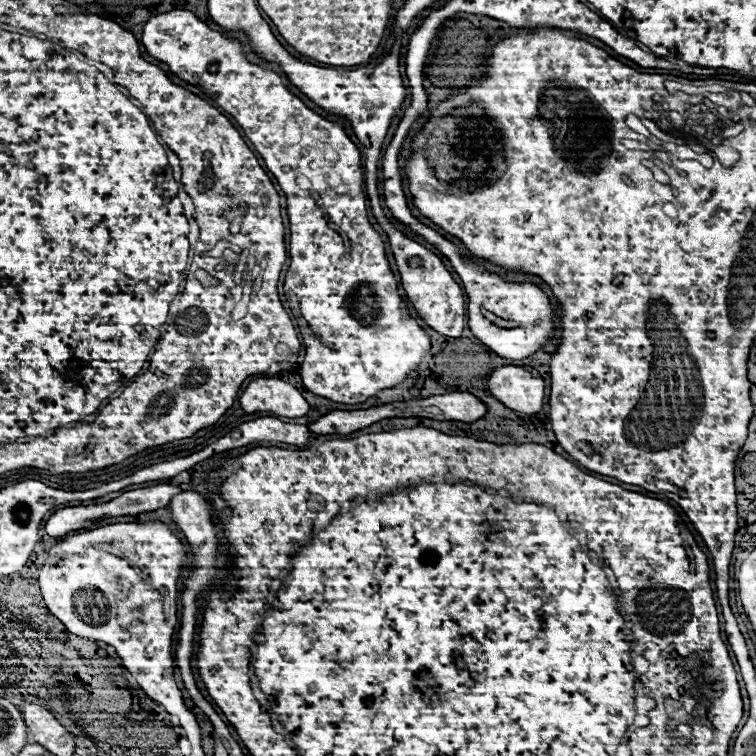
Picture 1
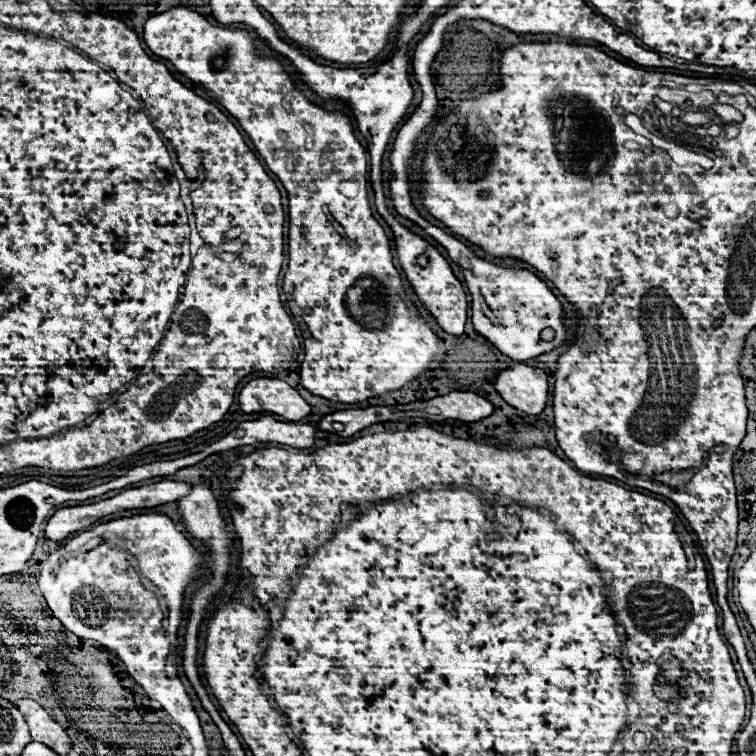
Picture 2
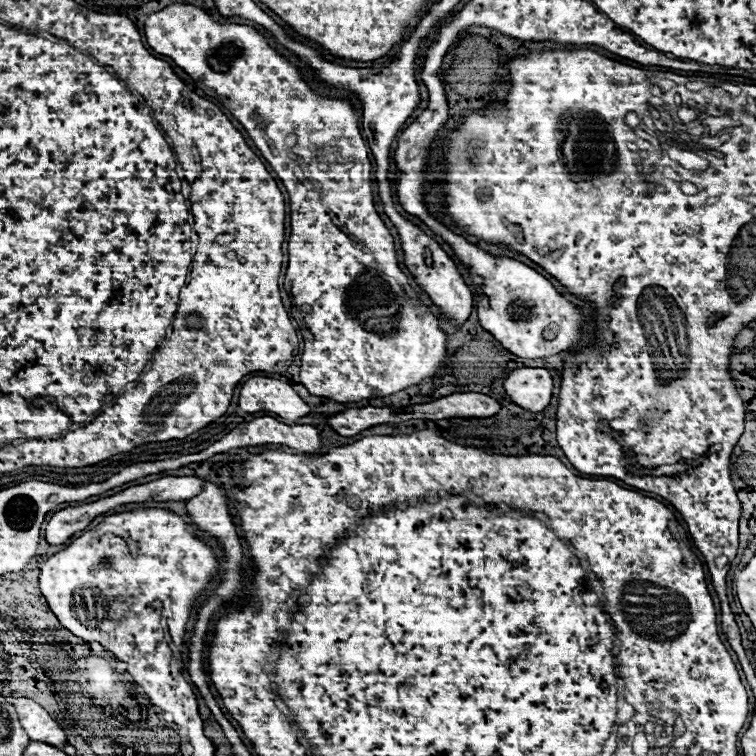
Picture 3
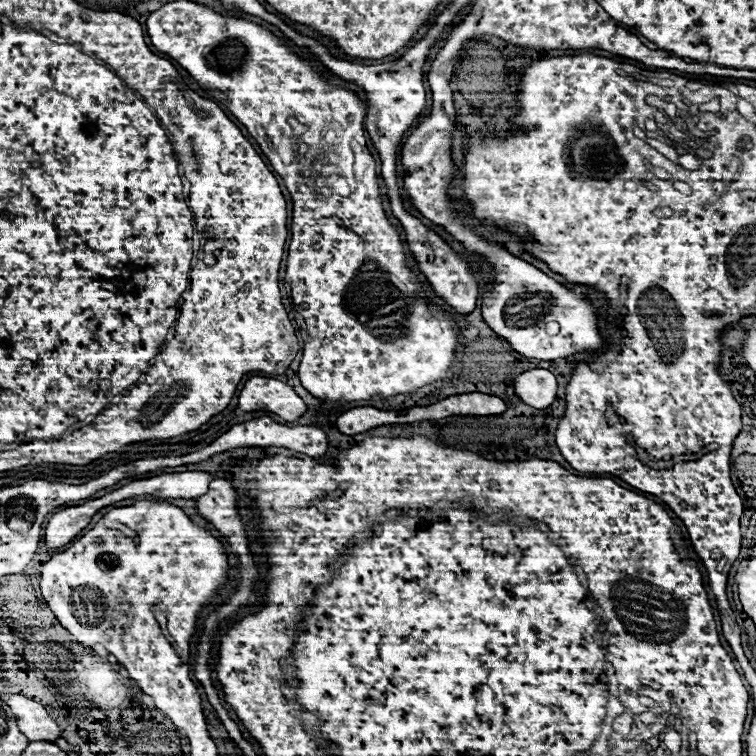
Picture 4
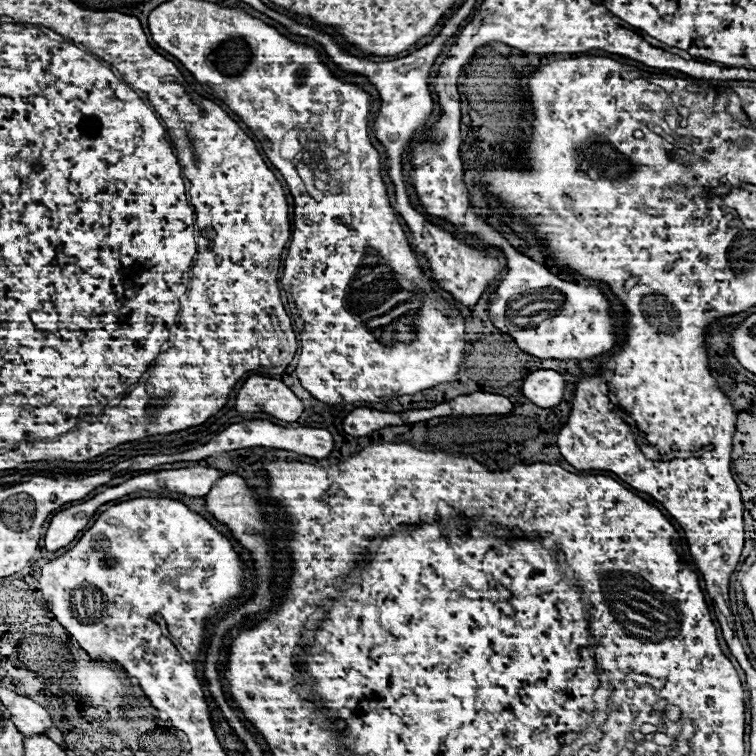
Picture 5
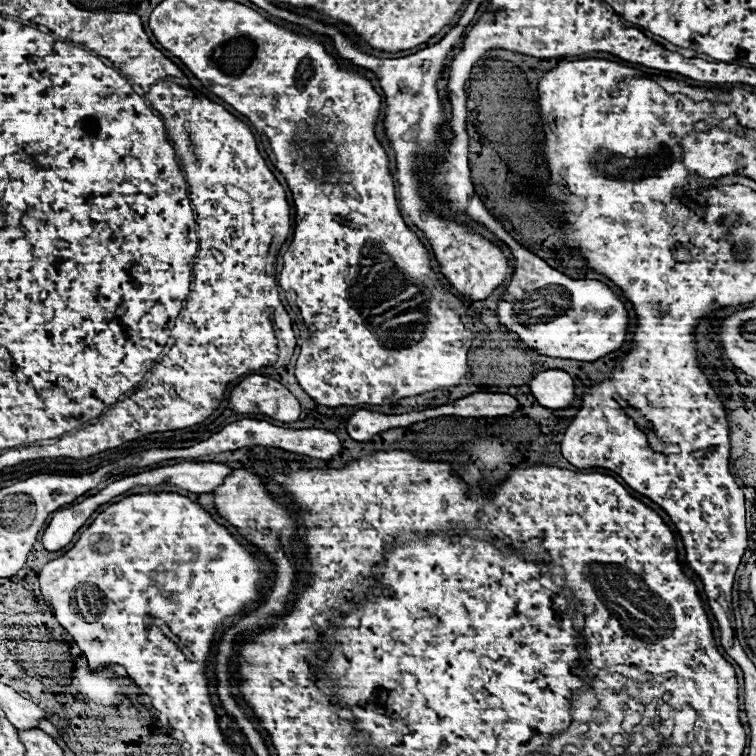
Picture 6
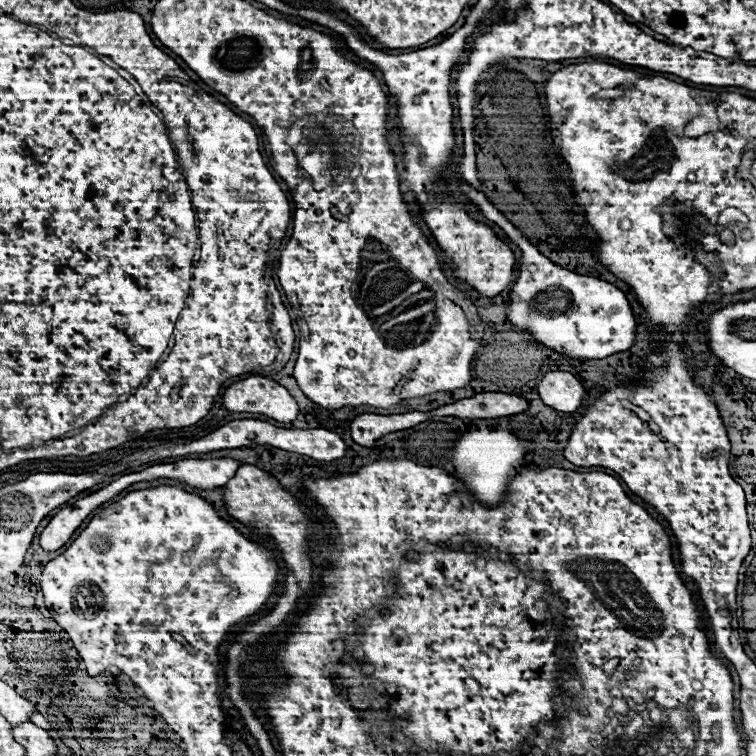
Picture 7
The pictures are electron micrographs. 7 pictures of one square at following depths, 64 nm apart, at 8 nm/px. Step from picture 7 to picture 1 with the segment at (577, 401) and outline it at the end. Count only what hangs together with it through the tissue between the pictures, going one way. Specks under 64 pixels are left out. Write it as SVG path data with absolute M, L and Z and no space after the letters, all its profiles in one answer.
M502 366L488 378L490 392L508 408L538 414L544 404L544 378L534 376L528 366Z

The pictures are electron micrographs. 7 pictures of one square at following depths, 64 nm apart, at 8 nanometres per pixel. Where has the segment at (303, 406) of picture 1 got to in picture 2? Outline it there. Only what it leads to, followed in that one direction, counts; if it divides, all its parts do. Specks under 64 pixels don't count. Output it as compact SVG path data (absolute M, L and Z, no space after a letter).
M278 378L250 380L242 388L238 402L246 414L274 412L288 420L300 420L310 414L310 406L304 402L304 398L290 384Z

